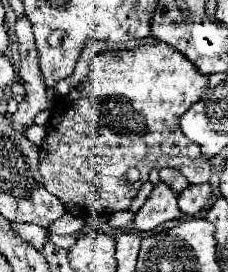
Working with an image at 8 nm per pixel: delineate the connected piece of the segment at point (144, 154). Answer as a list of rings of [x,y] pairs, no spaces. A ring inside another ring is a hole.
[[[163,42],[145,44],[135,50],[107,50],[105,54],[95,56],[89,64],[87,78],[77,84],[77,88],[67,96],[59,96],[51,108],[51,118],[45,126],[47,136],[39,150],[39,170],[43,176],[43,186],[49,190],[49,194],[57,196],[63,202],[69,214],[87,218],[87,214],[93,212],[113,214],[127,210],[141,184],[149,180],[149,172],[153,168],[177,168],[191,184],[209,182],[209,160],[203,160],[199,146],[193,144],[179,128],[181,114],[185,114],[191,104],[201,100],[207,84],[207,74],[197,74],[197,70],[193,70],[193,62],[189,62],[179,50],[173,50],[173,46]],[[121,164],[131,164],[129,168],[137,168],[141,172],[141,178],[137,182],[127,182],[121,174]]]

